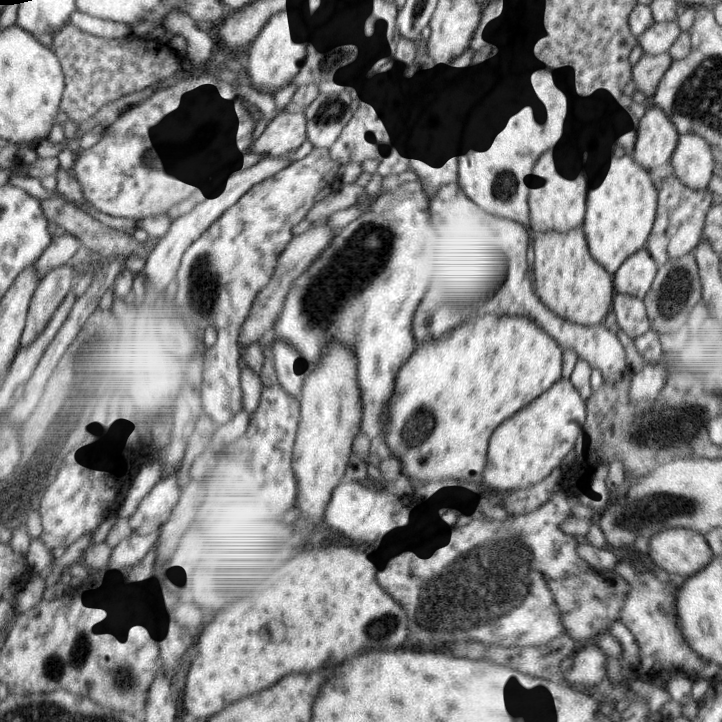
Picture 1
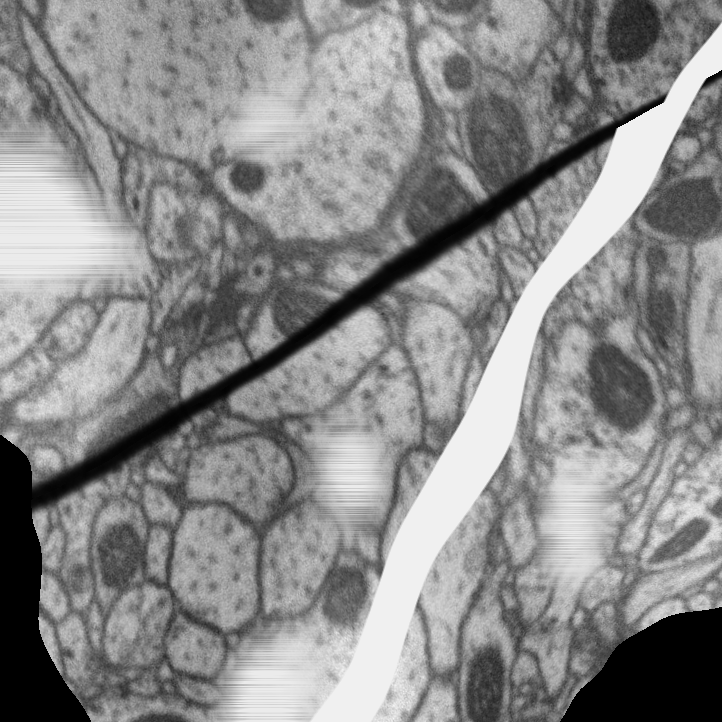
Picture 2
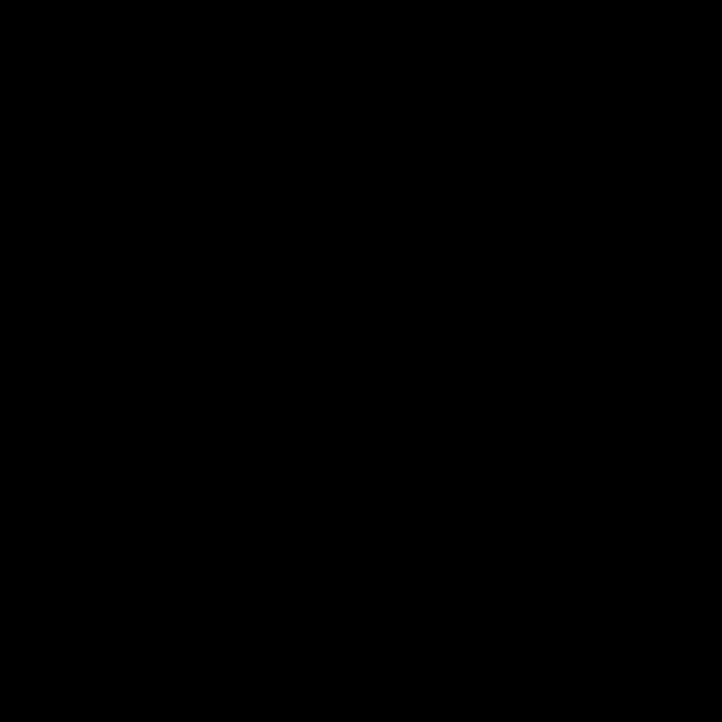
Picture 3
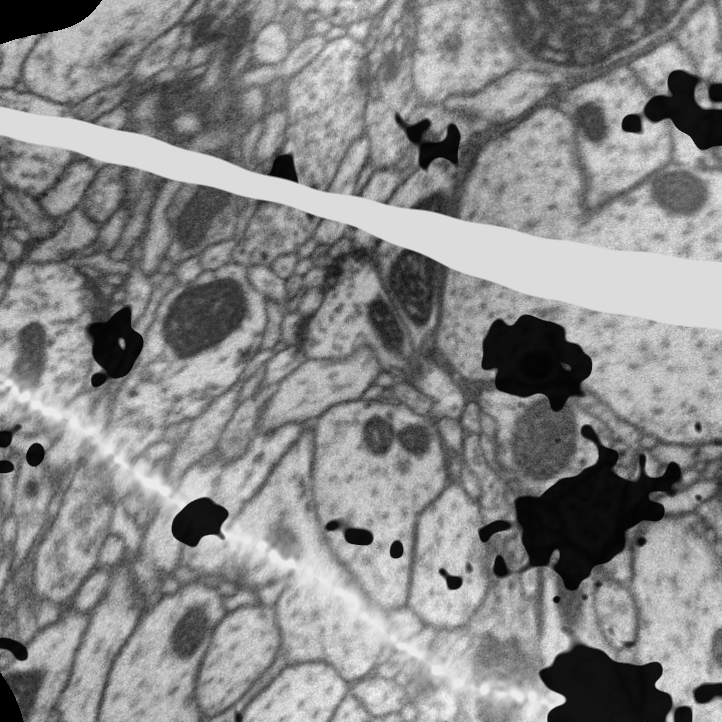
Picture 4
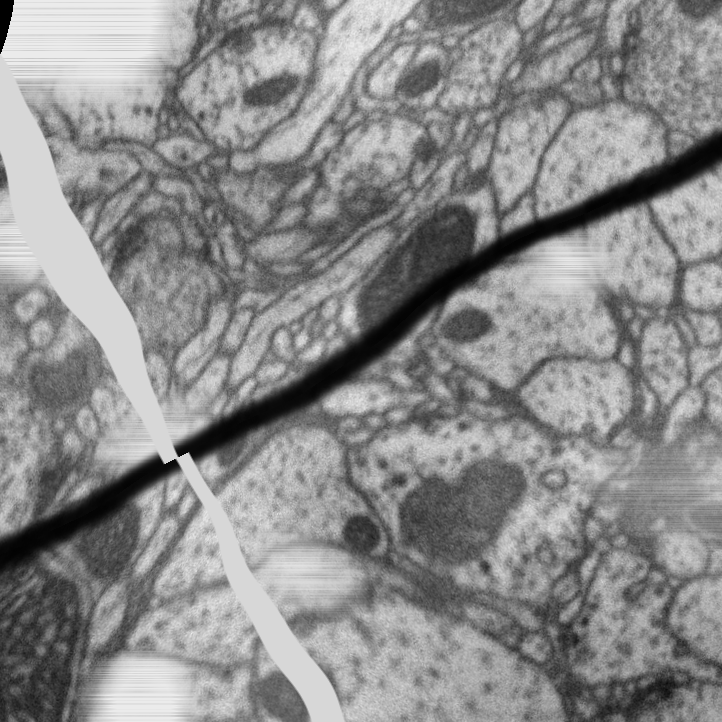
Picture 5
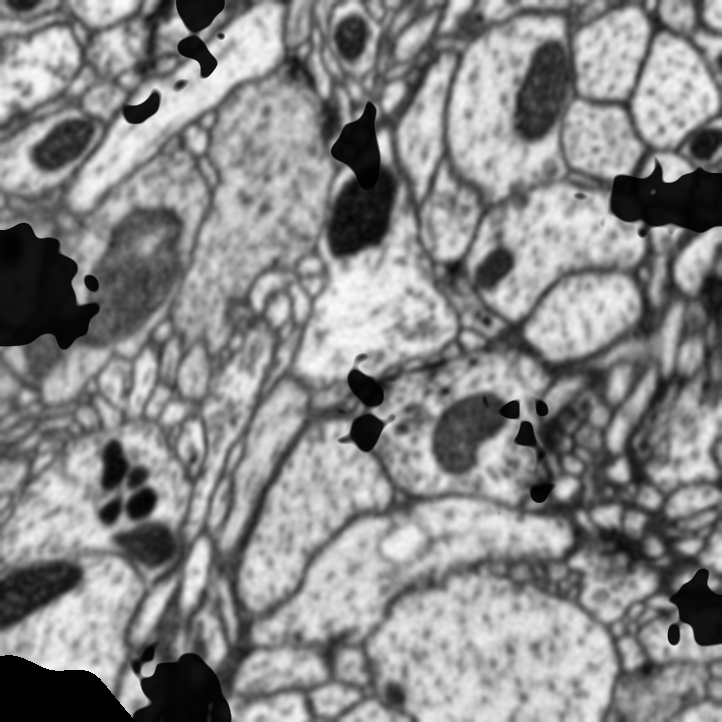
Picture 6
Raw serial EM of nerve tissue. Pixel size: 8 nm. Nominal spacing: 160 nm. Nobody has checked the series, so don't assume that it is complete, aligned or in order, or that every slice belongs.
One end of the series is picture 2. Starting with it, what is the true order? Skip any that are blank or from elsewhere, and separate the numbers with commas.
2, 4, 1, 5, 6

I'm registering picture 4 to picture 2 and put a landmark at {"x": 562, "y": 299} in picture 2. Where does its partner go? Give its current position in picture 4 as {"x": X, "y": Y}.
{"x": 272, "y": 285}

